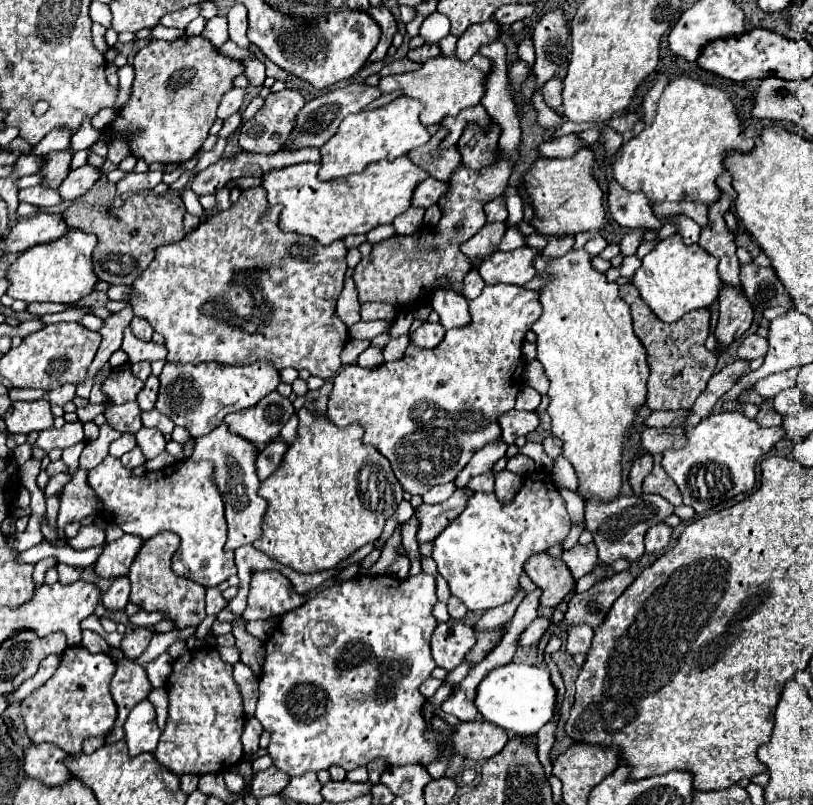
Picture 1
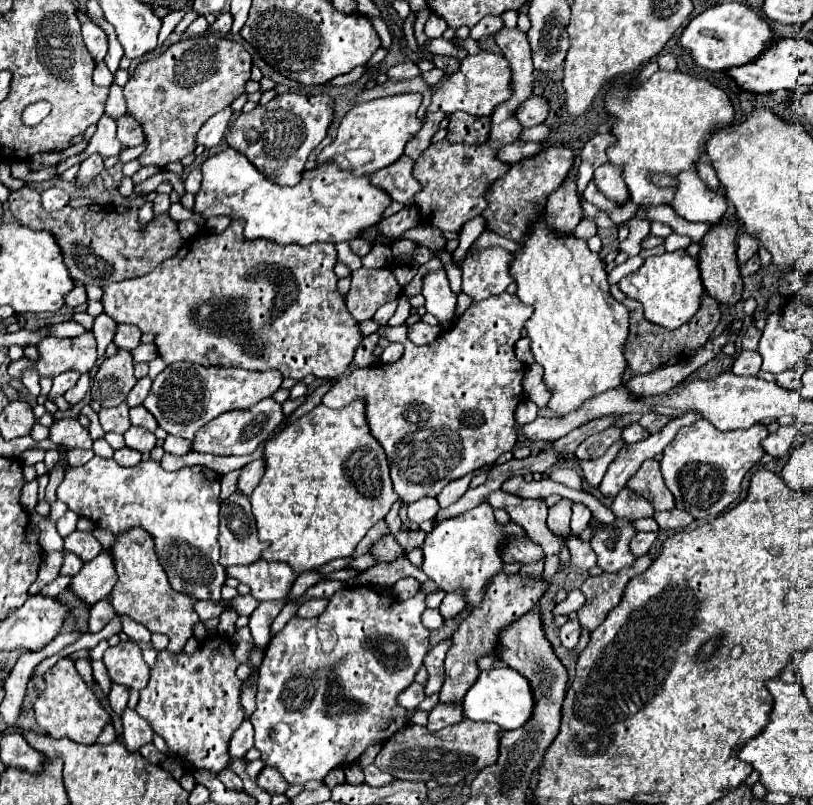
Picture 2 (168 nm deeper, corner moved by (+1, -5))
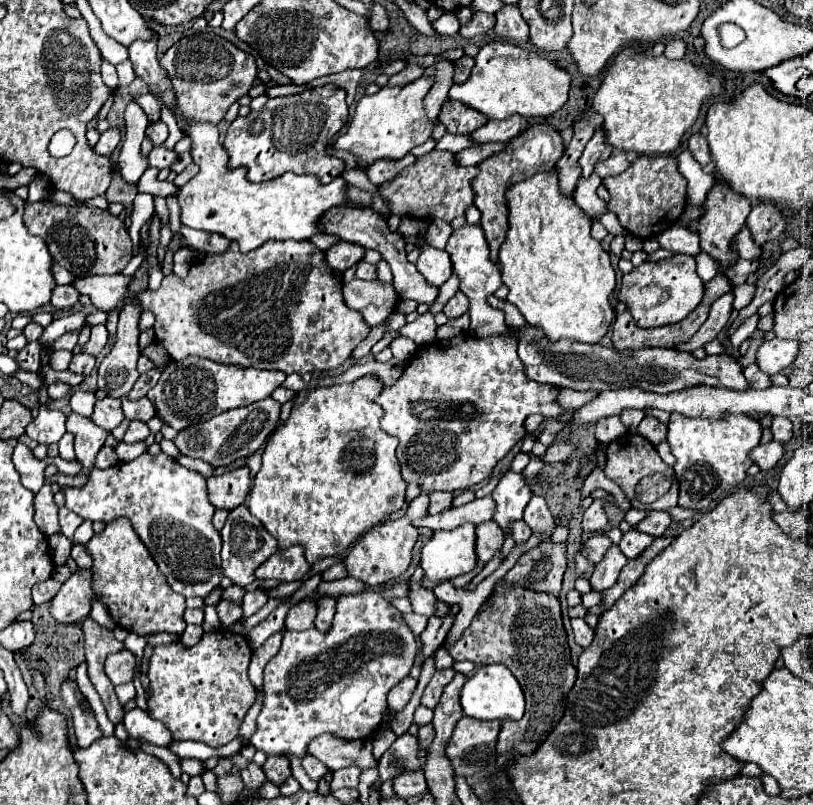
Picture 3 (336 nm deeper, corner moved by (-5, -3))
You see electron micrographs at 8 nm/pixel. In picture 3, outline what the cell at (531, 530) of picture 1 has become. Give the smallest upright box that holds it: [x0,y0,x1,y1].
[422,522,478,582]

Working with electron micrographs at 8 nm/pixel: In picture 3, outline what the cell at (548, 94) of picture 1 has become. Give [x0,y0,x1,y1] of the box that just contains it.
[472,116,528,142]

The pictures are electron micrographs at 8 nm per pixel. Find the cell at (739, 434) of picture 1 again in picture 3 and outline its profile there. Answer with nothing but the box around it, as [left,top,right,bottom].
[668,414,762,512]

